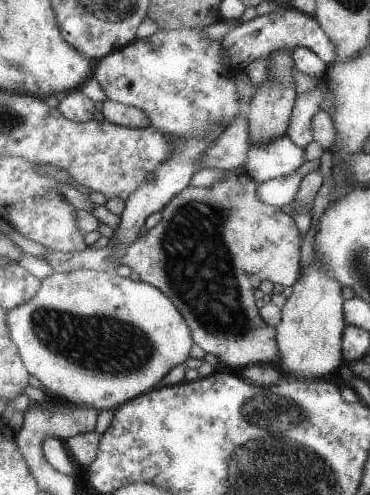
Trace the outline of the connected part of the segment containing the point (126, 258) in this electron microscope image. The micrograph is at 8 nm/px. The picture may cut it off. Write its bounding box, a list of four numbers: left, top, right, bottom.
[45,170,304,370]

